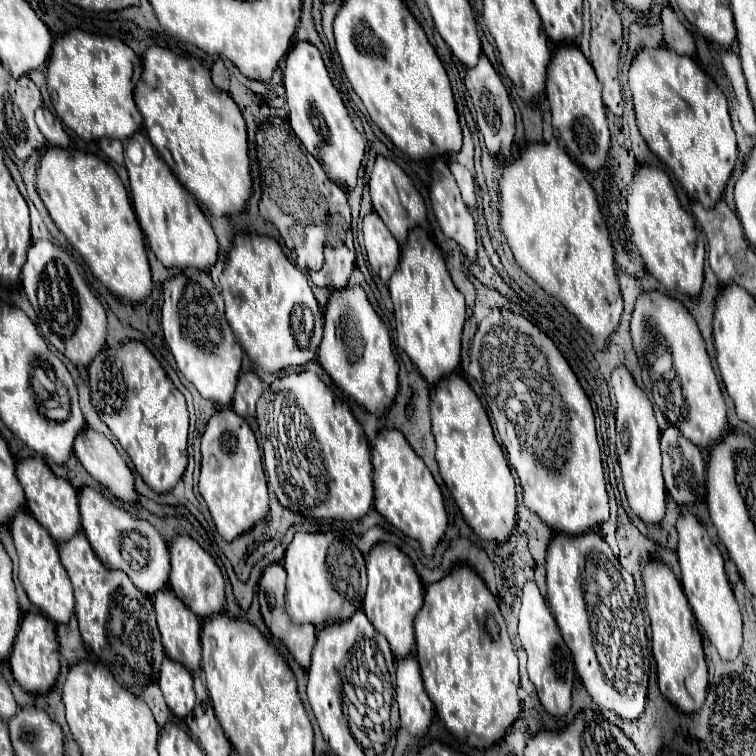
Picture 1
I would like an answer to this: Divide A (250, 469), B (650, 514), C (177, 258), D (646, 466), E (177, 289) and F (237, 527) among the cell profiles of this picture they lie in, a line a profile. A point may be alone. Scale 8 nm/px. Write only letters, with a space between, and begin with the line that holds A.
A F
B D
C
E

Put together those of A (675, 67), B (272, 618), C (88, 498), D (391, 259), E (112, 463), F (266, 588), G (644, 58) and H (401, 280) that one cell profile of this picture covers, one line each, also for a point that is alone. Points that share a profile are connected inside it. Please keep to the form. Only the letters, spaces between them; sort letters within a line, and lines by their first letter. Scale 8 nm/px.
A G
B F
C
D
E
H

